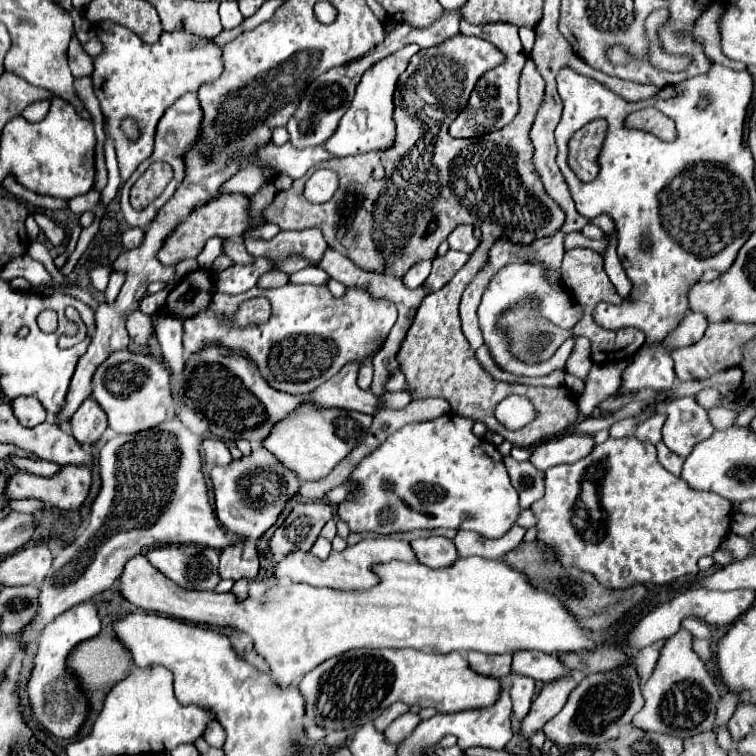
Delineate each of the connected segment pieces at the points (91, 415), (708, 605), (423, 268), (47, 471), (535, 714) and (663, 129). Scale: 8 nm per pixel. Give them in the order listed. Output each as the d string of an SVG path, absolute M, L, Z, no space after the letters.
M87 397L71 419L73 437L83 445L91 445L95 443L95 437L103 435L105 429L107 429L107 417L103 409L99 407L99 403L95 403L95 399Z
M685 589L677 593L671 601L649 611L627 635L627 641L633 649L643 649L659 639L667 639L679 631L679 621L685 617L697 617L707 625L729 625L741 613L745 613L755 601L755 591L751 589L735 589L735 591L713 591L713 589Z
M419 261L415 267L411 267L411 269L405 273L403 283L405 283L409 289L421 287L421 285L425 283L429 271L431 271L431 263L429 263L429 261Z
M11 459L15 467L19 469L25 469L29 473L35 473L35 475L55 475L61 467L55 465L55 463L49 463L49 461L33 461L33 459Z
M565 677L565 679L559 679L555 683L549 683L543 687L543 691L533 699L533 705L531 705L531 711L527 713L527 717L521 721L521 733L525 735L525 739L531 739L537 731L543 729L543 725L553 719L567 695L577 687L577 681L575 677Z
M639 109L627 117L627 125L635 129L643 129L659 137L661 141L673 141L677 137L675 123L667 115L663 115L657 109Z

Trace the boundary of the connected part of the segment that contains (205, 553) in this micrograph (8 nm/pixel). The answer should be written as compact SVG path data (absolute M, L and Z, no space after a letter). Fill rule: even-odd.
M165 545L147 551L147 559L155 569L185 589L213 591L221 581L217 571L219 553L211 547Z

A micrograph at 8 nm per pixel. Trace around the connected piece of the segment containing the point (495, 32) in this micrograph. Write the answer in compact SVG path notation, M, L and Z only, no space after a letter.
M465 19L461 21L461 33L463 35L475 35L475 37L481 37L493 45L497 45L505 55L505 63L501 63L499 67L487 71L479 83L475 85L473 93L471 93L471 99L467 103L467 109L459 113L459 117L451 123L449 127L449 133L453 137L479 137L479 135L485 135L485 133L491 133L507 123L511 123L511 119L517 115L519 111L519 75L521 75L521 69L524 67L526 60L525 54L519 41L518 27L511 25L511 23L487 23L487 25L471 25L467 23Z

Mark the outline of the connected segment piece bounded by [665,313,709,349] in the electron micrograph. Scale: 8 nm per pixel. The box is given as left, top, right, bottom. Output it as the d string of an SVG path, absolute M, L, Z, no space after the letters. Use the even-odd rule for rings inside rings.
M687 313L683 323L665 339L665 345L675 349L675 347L697 343L703 337L707 325L709 325L709 321L703 313Z

